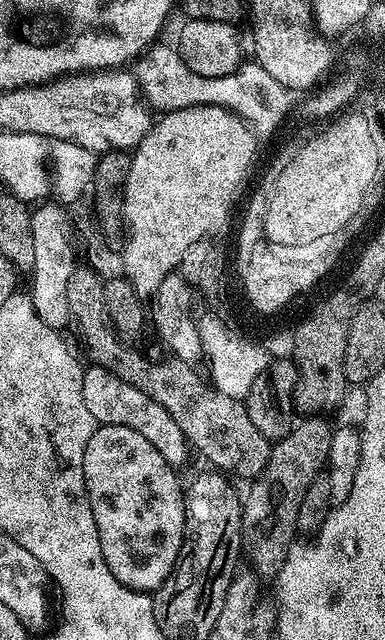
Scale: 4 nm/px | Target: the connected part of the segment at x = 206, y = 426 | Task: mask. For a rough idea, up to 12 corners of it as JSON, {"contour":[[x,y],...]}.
{"contour":[[111,353],[102,365],[172,414],[225,474],[255,479],[270,443],[243,400],[185,364]]}

